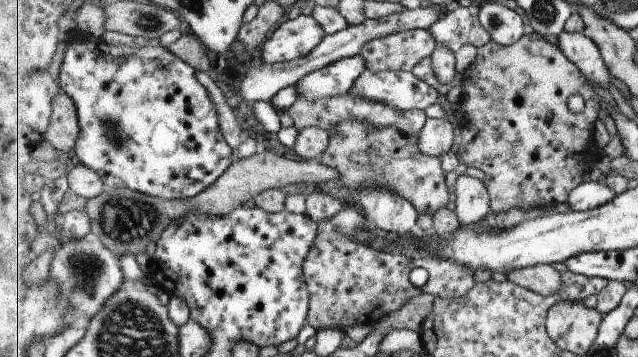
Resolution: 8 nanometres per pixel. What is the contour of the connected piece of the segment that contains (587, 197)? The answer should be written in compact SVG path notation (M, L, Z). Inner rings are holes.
M584 182L575 188L571 194L568 204L570 211L587 211L600 208L615 199L617 193L609 188L605 182Z

